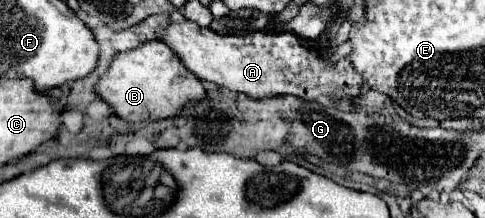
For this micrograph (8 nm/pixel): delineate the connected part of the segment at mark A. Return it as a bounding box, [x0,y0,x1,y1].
[158,21,362,109]

